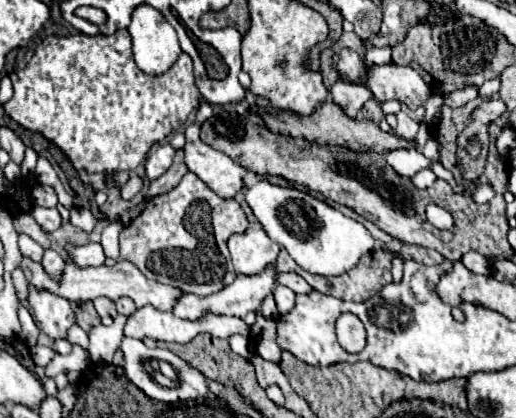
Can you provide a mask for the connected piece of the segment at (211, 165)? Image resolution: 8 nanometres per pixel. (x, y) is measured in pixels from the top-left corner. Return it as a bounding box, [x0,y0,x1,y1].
[185,123,245,198]

